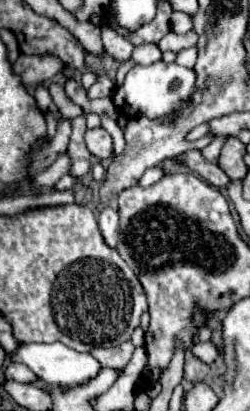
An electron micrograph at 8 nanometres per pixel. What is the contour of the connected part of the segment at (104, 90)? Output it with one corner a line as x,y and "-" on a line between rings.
100,75
98,81
90,87
88,95
90,95
90,97
110,97
112,91
114,91
114,81
108,79
106,75

